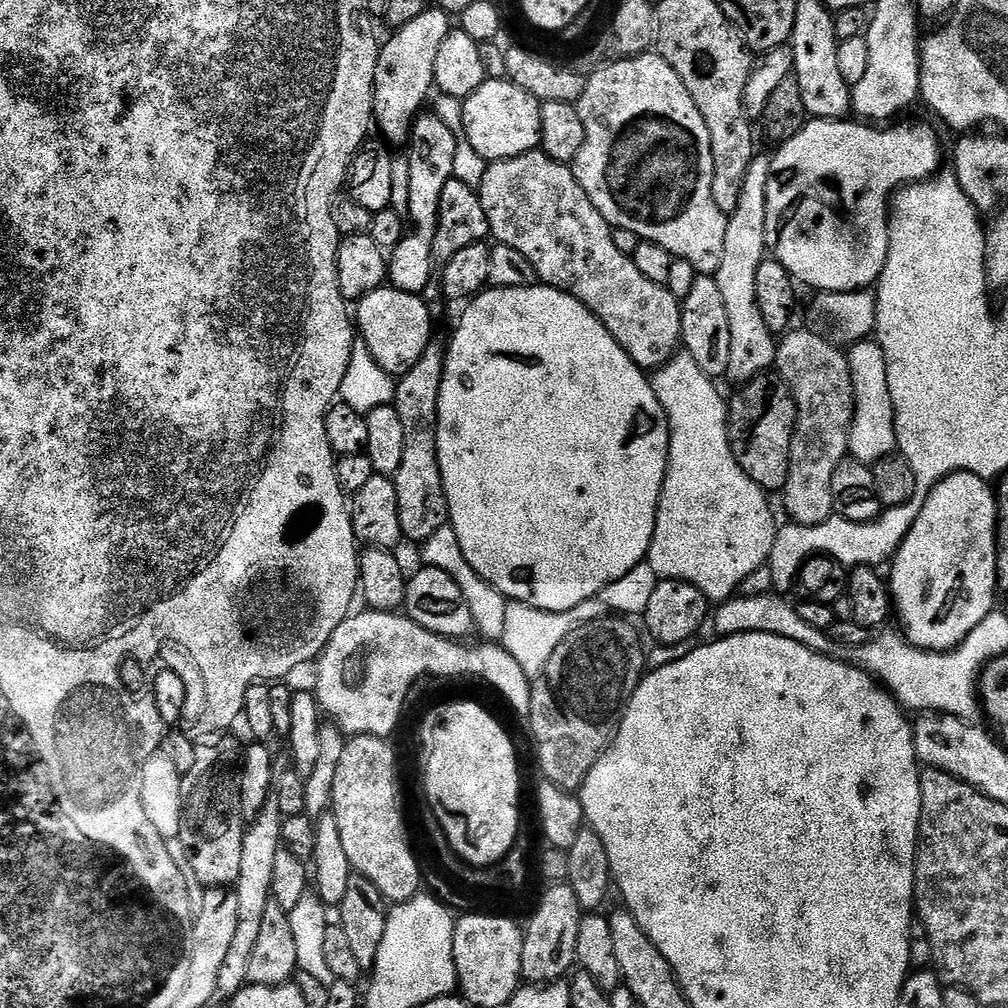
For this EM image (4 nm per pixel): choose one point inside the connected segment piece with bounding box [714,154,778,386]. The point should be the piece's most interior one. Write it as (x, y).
(753, 346)

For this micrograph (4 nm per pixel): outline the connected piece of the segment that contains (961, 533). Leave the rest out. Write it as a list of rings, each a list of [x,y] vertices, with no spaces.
[[[955,472],[950,474],[942,482],[938,482],[938,486],[934,486],[934,490],[930,490],[930,494],[926,498],[926,504],[922,508],[921,514],[913,524],[913,528],[906,534],[905,540],[901,542],[901,546],[897,549],[894,557],[890,561],[892,568],[892,580],[890,576],[890,596],[894,601],[894,612],[900,615],[900,624],[903,635],[909,644],[914,648],[921,648],[923,652],[951,652],[953,648],[960,647],[960,643],[970,634],[970,630],[974,630],[974,626],[978,626],[978,622],[982,622],[982,618],[986,618],[997,607],[996,592],[998,593],[998,585],[996,583],[996,494],[993,485],[987,480],[983,480],[980,476],[975,476],[969,472]]]

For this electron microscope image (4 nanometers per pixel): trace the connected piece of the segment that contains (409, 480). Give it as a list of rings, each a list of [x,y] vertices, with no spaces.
[[[433,342],[426,346],[422,358],[410,366],[406,375],[395,381],[394,406],[402,422],[402,434],[406,438],[406,450],[402,450],[402,466],[398,466],[396,489],[398,490],[398,522],[400,531],[417,542],[428,540],[440,527],[449,523],[448,503],[444,493],[442,474],[436,453],[436,427],[438,426],[438,398],[444,377],[443,343]]]

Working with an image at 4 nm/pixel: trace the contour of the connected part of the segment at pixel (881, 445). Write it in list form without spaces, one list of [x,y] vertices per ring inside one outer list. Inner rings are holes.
[[[875,339],[859,340],[847,349],[848,369],[852,375],[852,425],[848,428],[848,450],[853,460],[869,466],[897,451],[896,427],[886,382],[886,360]]]

